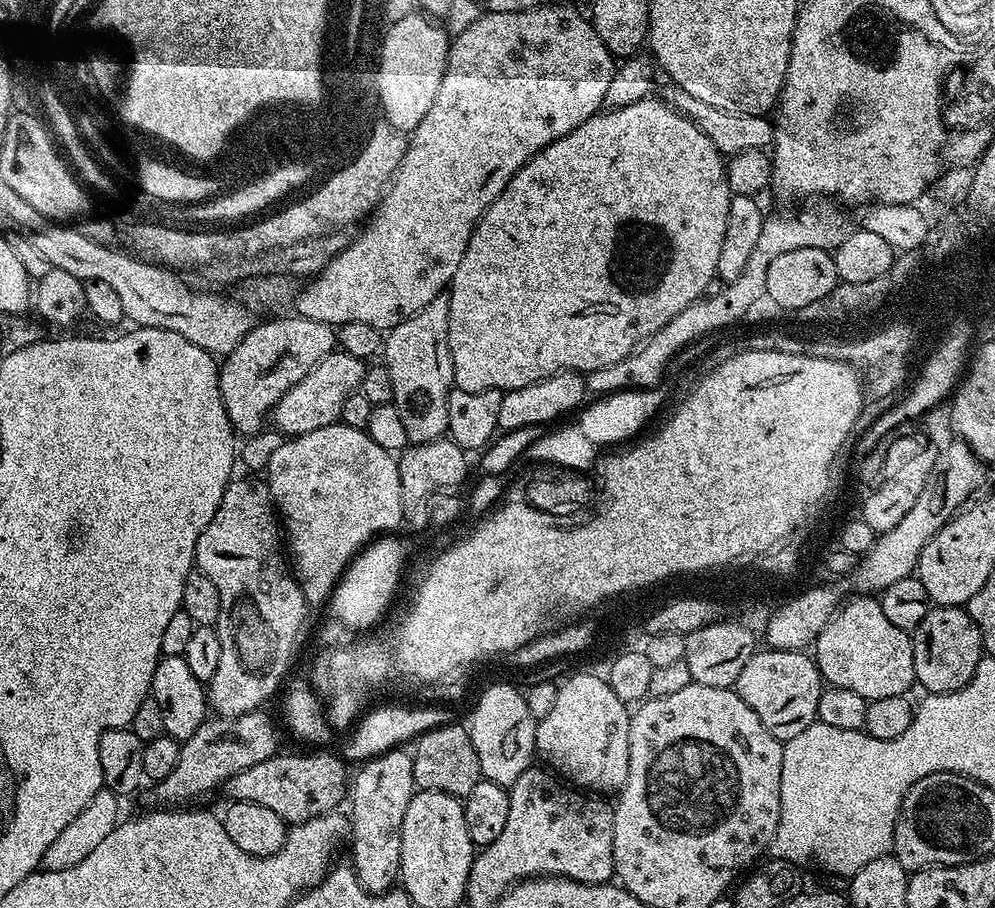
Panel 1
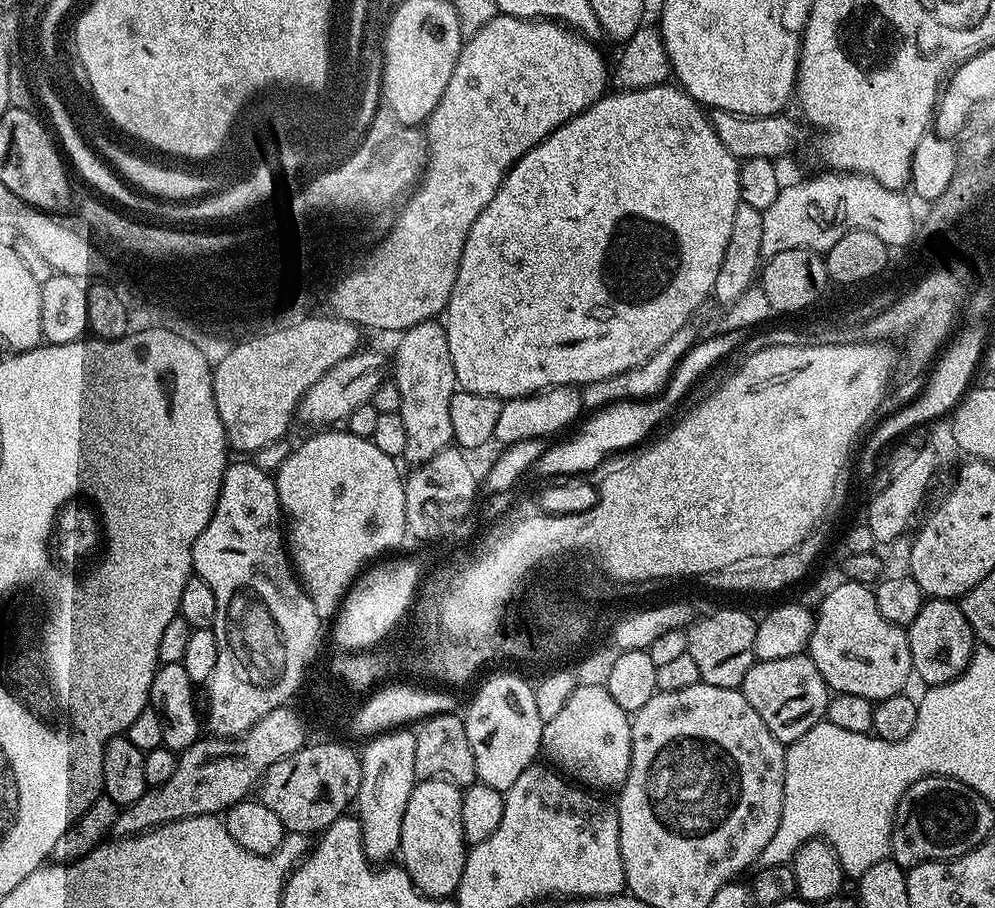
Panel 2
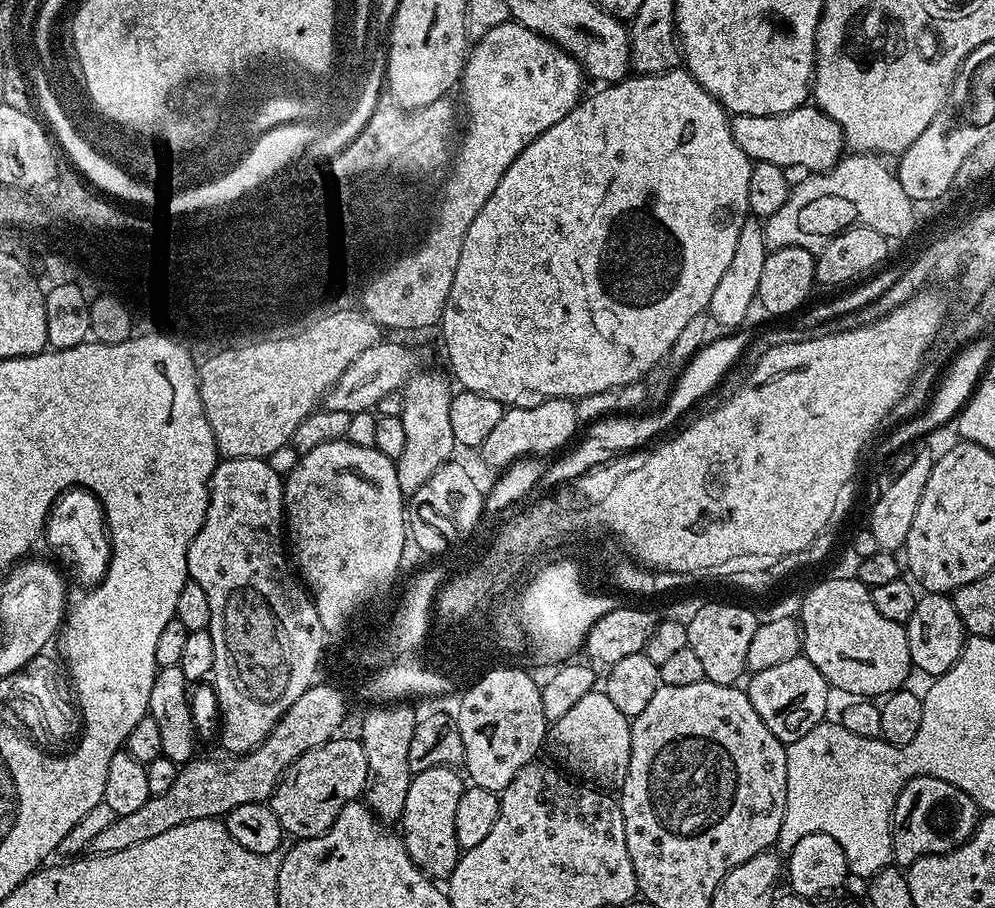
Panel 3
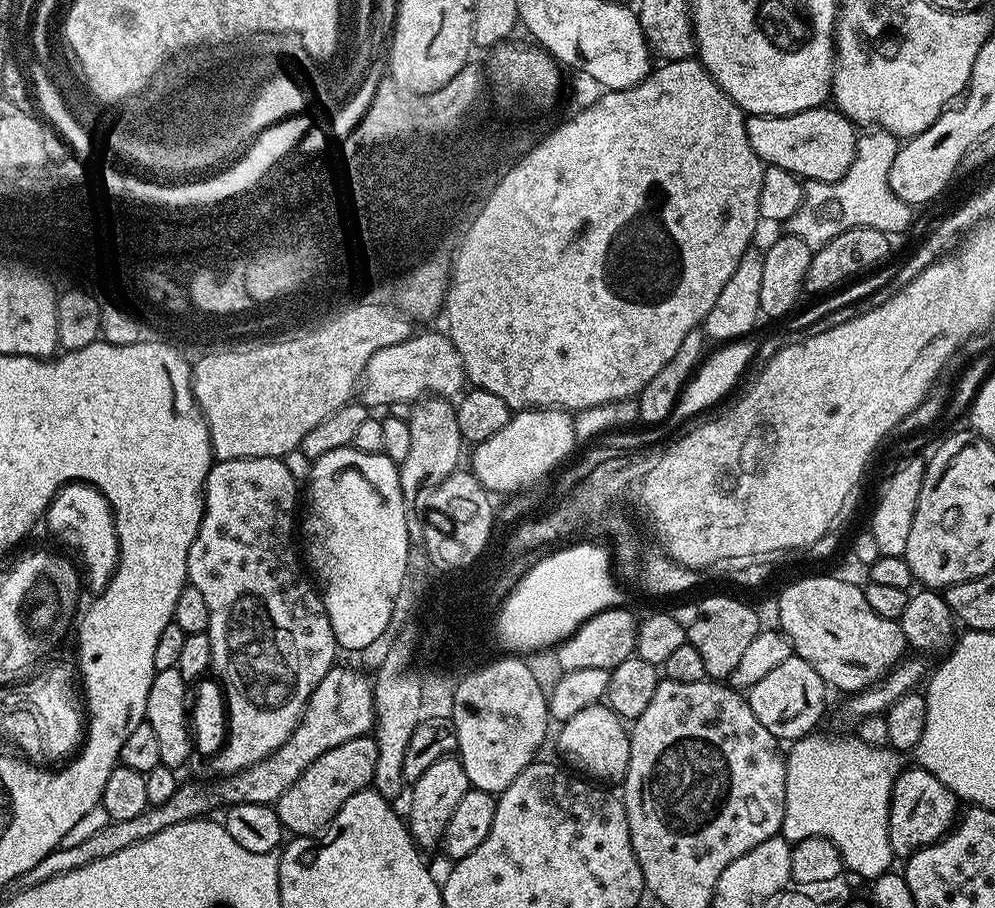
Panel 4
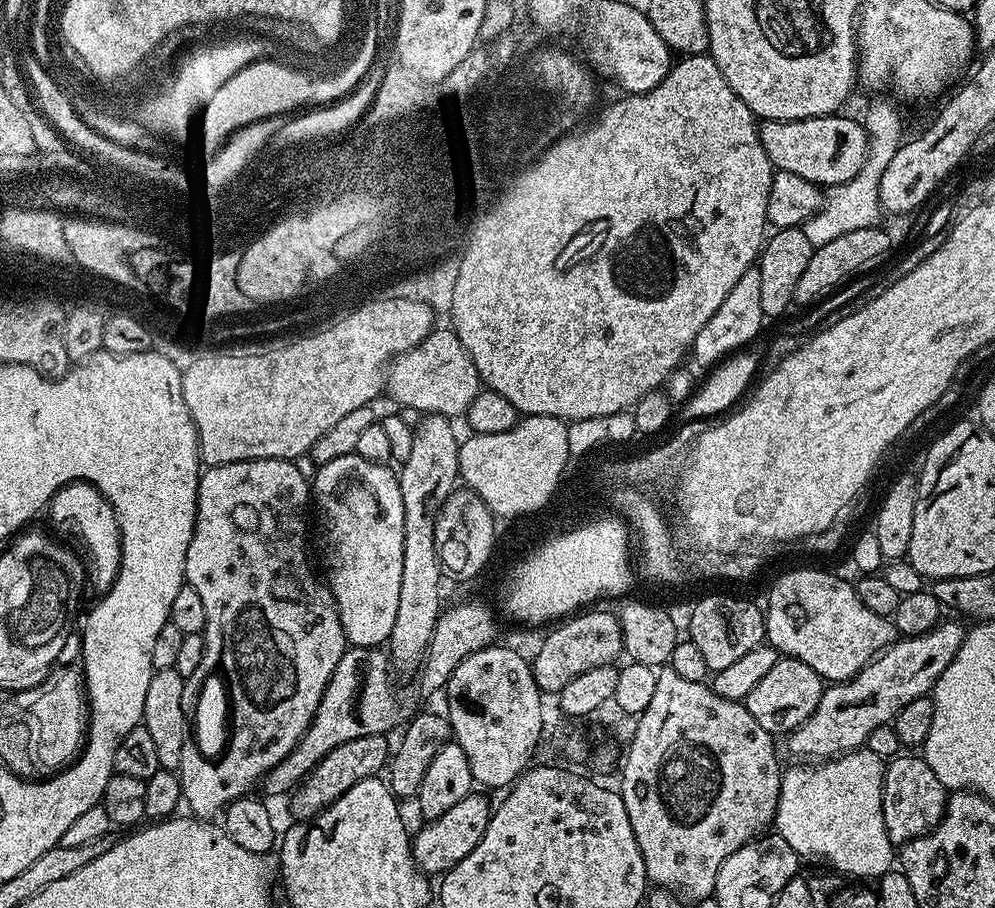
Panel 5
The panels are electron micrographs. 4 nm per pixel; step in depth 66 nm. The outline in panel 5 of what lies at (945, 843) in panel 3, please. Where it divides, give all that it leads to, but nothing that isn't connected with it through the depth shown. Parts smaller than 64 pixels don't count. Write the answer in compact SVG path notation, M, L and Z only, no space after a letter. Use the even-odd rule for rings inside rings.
M901 754L887 761L884 769L882 818L886 822L886 834L892 845L903 846L914 838L922 838L927 832L934 831L944 816L949 795L949 789L938 782L934 770L930 770L923 755Z

